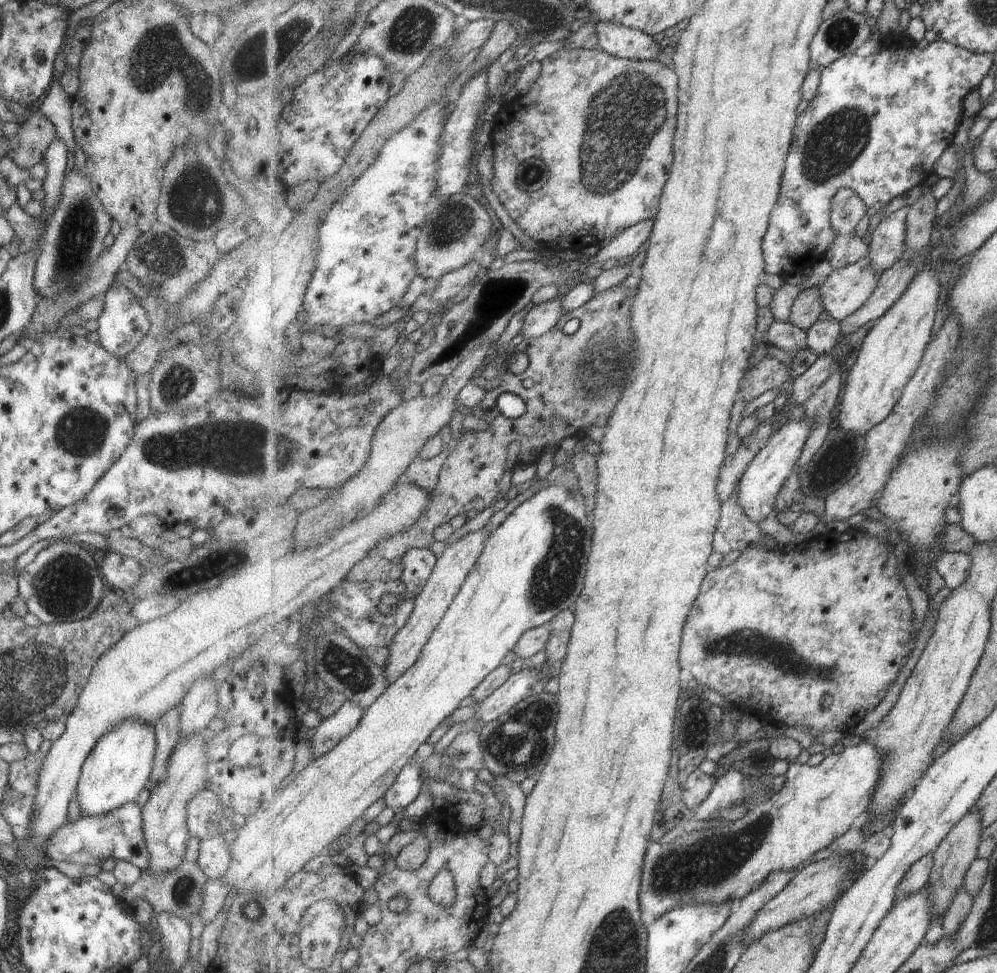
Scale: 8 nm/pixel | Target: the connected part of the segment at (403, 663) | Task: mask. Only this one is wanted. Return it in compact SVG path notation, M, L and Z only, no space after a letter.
M482 529L470 532L458 541L453 542L438 557L429 580L414 599L414 611L409 617L408 623L397 633L393 642L388 646L386 665L383 666L383 670L390 685L397 682L417 662L421 651L428 643L429 637L444 619L449 607L452 606L452 602L460 594L464 582L468 579L473 568L476 567L489 534L491 533L486 533Z

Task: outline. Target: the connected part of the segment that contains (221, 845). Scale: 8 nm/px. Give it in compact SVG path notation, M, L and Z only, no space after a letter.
M221 834L198 841L197 866L208 881L219 880L225 874L231 857L228 836Z

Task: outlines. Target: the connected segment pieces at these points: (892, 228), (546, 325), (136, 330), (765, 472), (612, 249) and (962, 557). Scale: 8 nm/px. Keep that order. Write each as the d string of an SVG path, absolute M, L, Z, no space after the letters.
M903 207L882 218L872 232L868 257L878 277L904 258L907 250L907 221L907 207Z
M561 290L550 301L533 305L525 318L525 324L521 330L523 338L539 338L553 330L554 326L564 316L564 298L566 290Z
M111 282L104 292L101 314L96 318L99 344L115 356L124 357L143 337L150 333L150 320L137 298L120 283Z
M807 418L799 422L787 420L783 425L780 424L769 442L761 449L761 452L742 474L738 482L740 487L736 497L749 520L759 524L761 520L768 519L775 514L773 508L775 508L777 496L779 496L785 480L791 476L793 466L798 464L805 443L808 441L809 433L812 432L812 426Z
M647 219L622 232L614 241L605 245L597 254L597 260L625 260L640 252L647 245L654 227L654 220Z
M941 551L936 554L934 566L945 580L945 585L954 591L967 582L970 577L972 564L972 558L967 553Z

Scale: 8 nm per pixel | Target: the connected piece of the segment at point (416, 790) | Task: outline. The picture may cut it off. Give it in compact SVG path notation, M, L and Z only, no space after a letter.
M425 742L423 746L419 746L417 754L411 758L412 760L404 770L399 772L397 782L386 792L384 802L387 807L400 811L417 800L417 796L421 794L423 784L425 784L425 780L422 778L422 768L432 751L432 744Z

